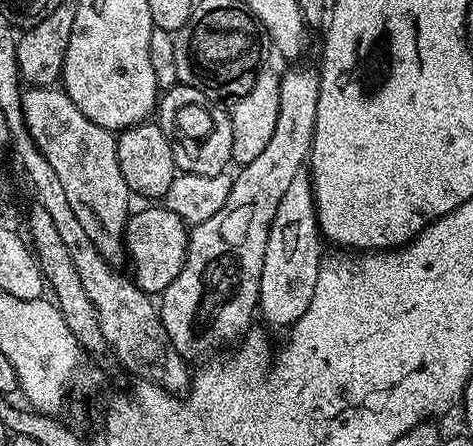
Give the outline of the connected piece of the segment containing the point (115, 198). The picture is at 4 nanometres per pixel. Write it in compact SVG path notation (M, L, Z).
M32 86L22 94L24 125L36 146L50 160L50 168L58 172L58 180L66 192L66 204L76 215L94 248L113 268L126 262L126 231L128 229L128 198L130 191L122 180L116 151L117 135L94 124L70 100L63 89Z

